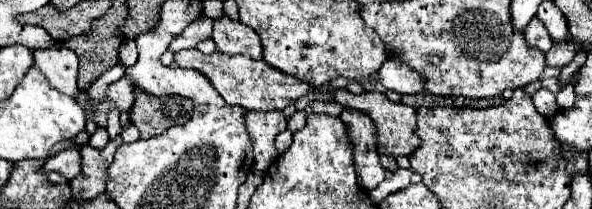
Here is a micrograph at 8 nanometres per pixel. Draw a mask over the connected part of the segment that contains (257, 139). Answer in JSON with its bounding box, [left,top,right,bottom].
[245,110,287,172]

